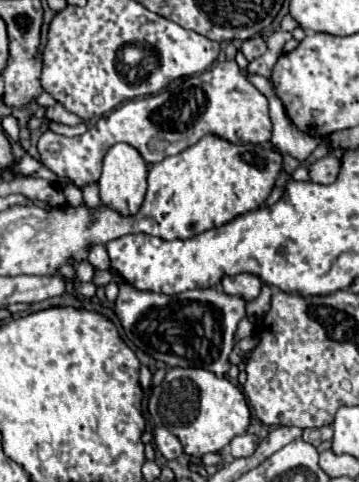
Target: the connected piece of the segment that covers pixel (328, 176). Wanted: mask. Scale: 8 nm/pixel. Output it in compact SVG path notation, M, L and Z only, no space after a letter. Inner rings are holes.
M329 153L327 157L319 159L317 163L313 163L313 165L309 167L311 181L313 181L313 183L321 183L321 185L335 183L339 171L341 171L341 159L337 159L333 153Z

